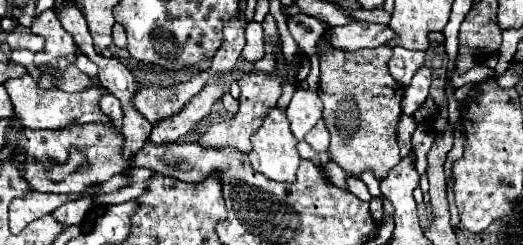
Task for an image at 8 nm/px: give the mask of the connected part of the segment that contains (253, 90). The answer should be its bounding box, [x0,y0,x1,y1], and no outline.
[199,72,281,154]

